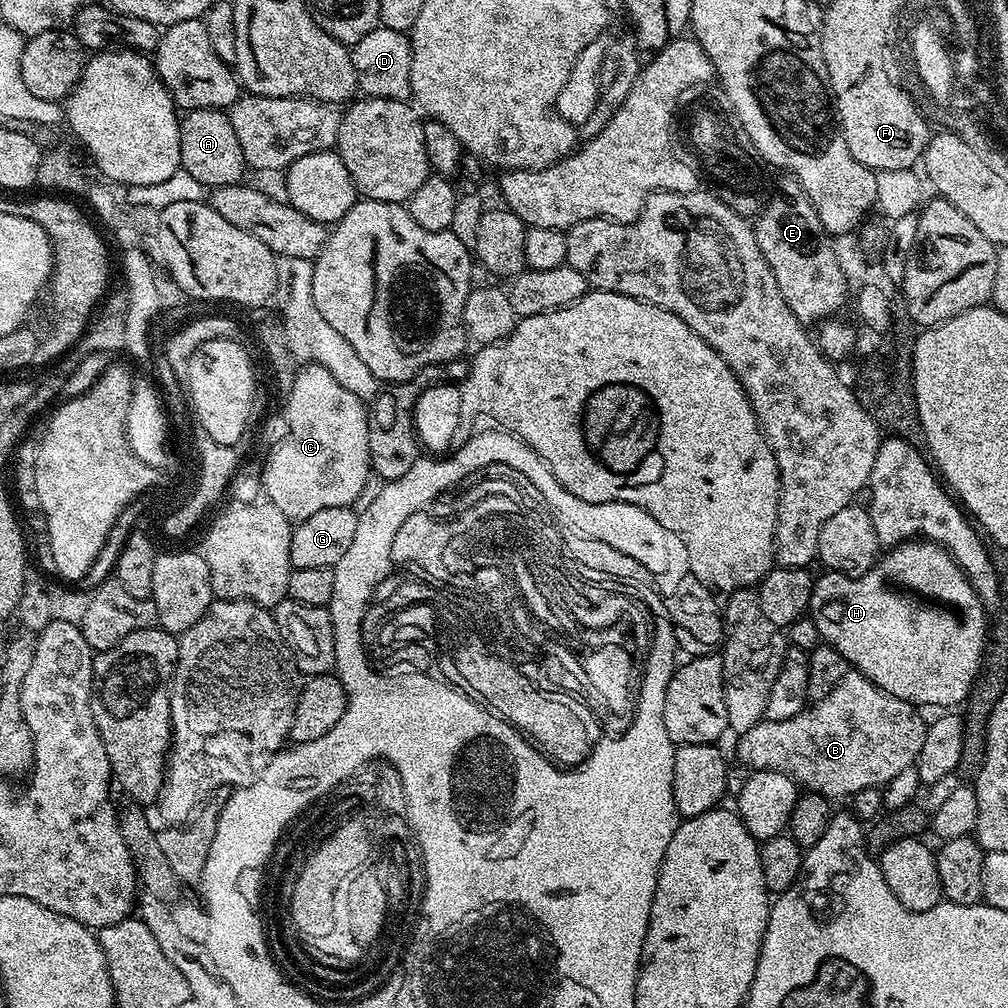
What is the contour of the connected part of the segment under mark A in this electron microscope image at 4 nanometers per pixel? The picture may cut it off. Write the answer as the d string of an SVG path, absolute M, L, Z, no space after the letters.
M193 108L183 113L180 122L180 167L208 190L241 183L246 165L242 145L230 126L227 111L219 108Z

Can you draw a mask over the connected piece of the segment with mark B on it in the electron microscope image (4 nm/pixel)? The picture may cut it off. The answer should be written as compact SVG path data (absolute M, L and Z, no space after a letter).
M850 670L826 698L815 701L802 714L786 718L786 722L763 719L750 730L739 733L735 759L748 770L786 774L801 789L817 792L819 796L850 798L858 790L889 784L894 774L915 765L928 729L926 720L916 712L919 712L917 705L886 694L886 690L874 686L862 673Z

